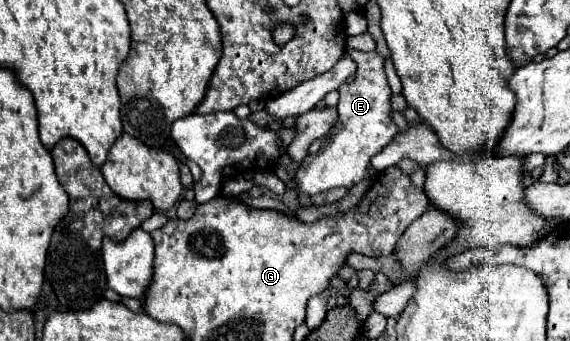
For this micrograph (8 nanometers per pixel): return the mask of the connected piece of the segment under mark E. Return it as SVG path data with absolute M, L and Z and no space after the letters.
M348 51L358 65L356 79L340 85L338 101L338 127L328 133L316 153L308 153L296 171L296 181L302 193L316 195L332 187L354 187L366 177L370 159L380 153L396 135L398 127L392 121L392 91L384 73L384 57L378 51L362 53Z

